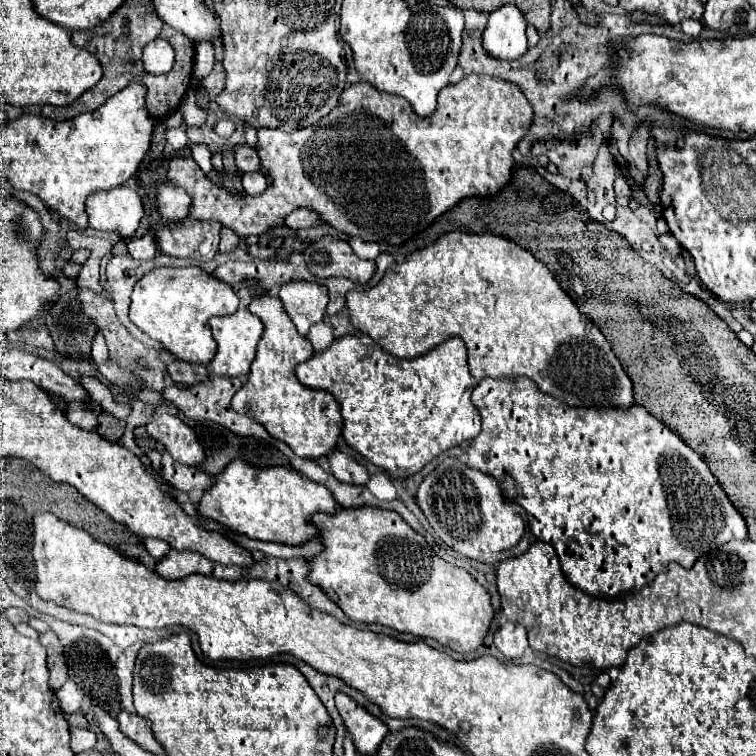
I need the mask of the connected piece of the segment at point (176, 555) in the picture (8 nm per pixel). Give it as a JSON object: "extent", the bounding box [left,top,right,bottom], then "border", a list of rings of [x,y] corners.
{"extent":[156,549,212,581],"border":[[[170,549],[168,557],[164,557],[164,561],[156,565],[156,571],[166,579],[176,581],[192,573],[212,575],[212,563],[206,557],[200,557],[200,553],[184,553]]]}

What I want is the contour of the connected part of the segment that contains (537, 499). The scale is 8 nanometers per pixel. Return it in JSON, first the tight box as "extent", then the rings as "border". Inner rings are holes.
{"extent":[466,377,748,599],"border":[[[528,377],[482,379],[472,391],[472,403],[476,405],[476,409],[482,415],[482,431],[480,431],[478,437],[474,437],[470,441],[470,447],[466,451],[468,453],[466,465],[472,467],[472,469],[482,471],[486,475],[496,477],[496,481],[502,489],[502,495],[506,499],[512,499],[520,507],[524,507],[524,511],[528,515],[528,527],[530,527],[532,535],[540,541],[550,543],[556,549],[562,573],[570,581],[570,585],[574,585],[576,589],[582,589],[584,593],[592,595],[592,597],[614,599],[618,595],[636,593],[636,591],[640,591],[640,587],[648,585],[648,581],[652,581],[652,577],[656,577],[660,571],[664,571],[668,567],[668,563],[674,561],[674,563],[682,565],[684,569],[690,569],[696,563],[696,559],[702,553],[706,553],[710,547],[724,545],[730,539],[746,539],[748,537],[744,517],[734,509],[734,505],[730,503],[730,499],[726,497],[722,487],[718,485],[716,477],[708,471],[706,463],[676,433],[672,433],[664,423],[660,423],[656,417],[652,417],[644,407],[632,405],[630,409],[624,409],[624,411],[620,411],[620,409],[604,409],[602,411],[602,409],[566,407],[558,399],[540,393],[536,383],[530,381]]]}

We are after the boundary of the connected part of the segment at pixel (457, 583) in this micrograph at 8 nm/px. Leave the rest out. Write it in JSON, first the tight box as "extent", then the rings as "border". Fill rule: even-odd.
{"extent":[308,507,494,653],"border":[[[354,507],[338,509],[336,513],[314,513],[310,523],[318,529],[322,551],[314,555],[308,571],[308,581],[324,589],[328,597],[358,623],[378,623],[402,633],[412,633],[422,639],[434,639],[444,647],[458,653],[476,651],[488,633],[494,609],[490,605],[488,591],[464,569],[444,563],[424,541],[422,535],[396,513],[378,507]]]}

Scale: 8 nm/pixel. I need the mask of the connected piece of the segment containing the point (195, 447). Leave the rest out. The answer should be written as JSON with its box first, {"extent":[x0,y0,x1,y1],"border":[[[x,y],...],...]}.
{"extent":[146,415,204,465],"border":[[[156,415],[154,421],[146,425],[146,431],[152,439],[162,443],[166,451],[180,463],[196,465],[204,459],[204,451],[196,439],[196,433],[176,415]]]}

